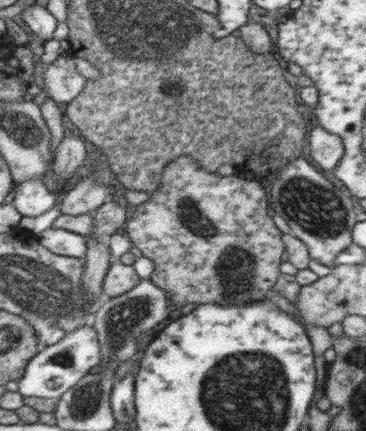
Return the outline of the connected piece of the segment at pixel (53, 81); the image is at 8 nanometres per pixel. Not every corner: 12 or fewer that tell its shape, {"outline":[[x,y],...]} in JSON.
{"outline":[[72,55],[45,66],[45,91],[69,104],[85,89]]}

